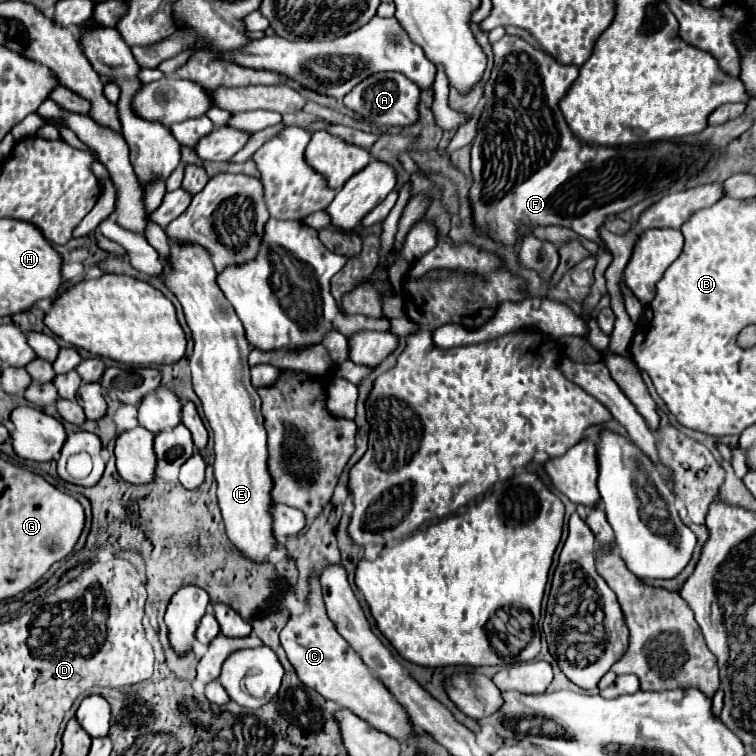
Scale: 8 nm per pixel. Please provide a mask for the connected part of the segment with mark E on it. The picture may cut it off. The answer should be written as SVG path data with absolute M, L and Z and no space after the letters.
M169 241L171 255L167 259L167 267L171 271L163 271L161 279L165 287L179 299L185 311L187 325L191 329L195 351L191 357L191 373L193 373L193 389L197 397L201 399L203 413L215 433L215 479L217 479L217 497L219 507L223 513L227 537L233 541L233 545L249 559L253 561L267 561L271 551L275 549L275 537L271 531L271 515L269 515L269 491L271 491L271 477L267 471L267 435L263 429L261 419L261 399L251 385L249 379L249 365L247 357L251 353L251 347L245 339L243 325L239 317L235 315L231 303L225 299L223 291L217 285L217 271L211 263L211 255L205 247L199 247L195 243L173 243Z

